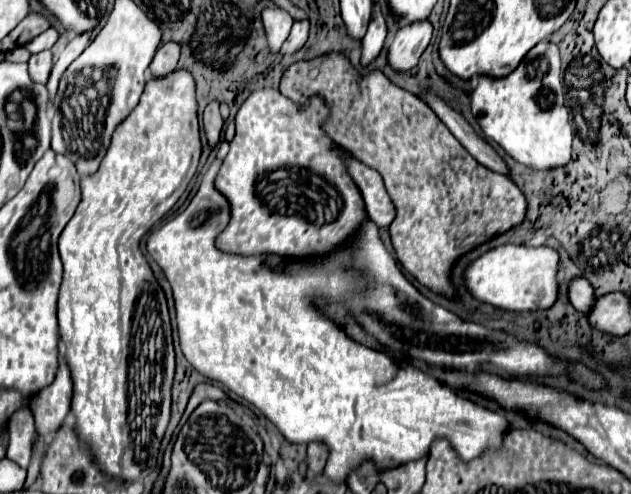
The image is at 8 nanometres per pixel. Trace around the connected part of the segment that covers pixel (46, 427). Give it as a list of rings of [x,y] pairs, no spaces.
[[[60,346],[60,368],[54,384],[36,394],[30,402],[30,410],[34,414],[34,426],[40,436],[46,436],[62,424],[64,416],[70,412],[70,396],[72,396],[72,380],[68,378],[68,366],[64,366],[64,346]]]

